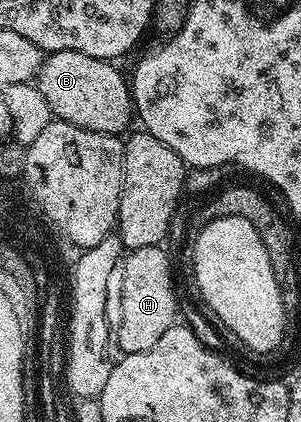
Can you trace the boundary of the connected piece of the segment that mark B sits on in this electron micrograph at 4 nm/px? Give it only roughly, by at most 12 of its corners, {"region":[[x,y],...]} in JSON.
{"region":[[49,52],[34,83],[55,119],[114,136],[134,120],[113,61]]}

